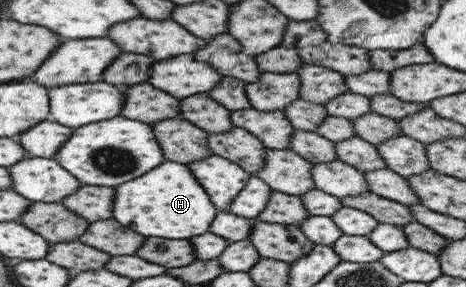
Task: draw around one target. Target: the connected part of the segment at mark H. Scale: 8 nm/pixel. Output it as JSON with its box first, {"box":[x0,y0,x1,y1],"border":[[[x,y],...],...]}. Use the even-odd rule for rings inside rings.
{"box":[112,162,217,240],"border":[[[162,162],[150,172],[116,188],[112,218],[142,236],[158,236],[170,240],[198,236],[208,230],[217,211],[196,181],[185,164]]]}

